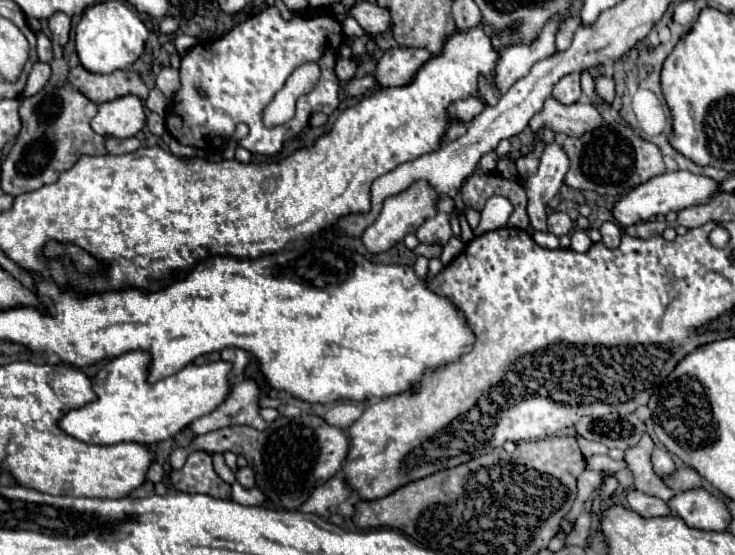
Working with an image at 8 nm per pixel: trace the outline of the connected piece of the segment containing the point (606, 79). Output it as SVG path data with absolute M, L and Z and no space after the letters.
M599 76L595 80L595 88L597 88L597 94L605 102L613 102L613 98L615 98L615 86L613 86L613 78L611 76Z

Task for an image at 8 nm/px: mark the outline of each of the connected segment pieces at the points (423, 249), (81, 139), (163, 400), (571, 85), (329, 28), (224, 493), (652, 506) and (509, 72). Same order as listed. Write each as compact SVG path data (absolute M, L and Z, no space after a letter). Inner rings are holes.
M419 244L413 252L417 256L425 256L425 258L439 258L441 256L441 246L439 244Z
M45 86L45 90L41 90L39 94L21 102L19 114L23 128L1 170L1 188L7 194L19 196L23 192L31 192L39 186L55 182L57 176L63 170L69 170L83 154L105 154L103 136L95 134L89 126L91 118L97 114L97 106L79 90L73 90L69 86Z
M127 352L113 358L91 378L97 400L69 410L59 420L59 428L85 444L155 444L175 436L195 418L215 410L229 394L229 362L219 360L201 366L187 364L183 370L155 384L147 382L147 366L149 354L145 352Z
M579 72L575 74L567 74L565 78L561 78L555 88L553 88L553 96L561 102L561 104L573 104L581 98L581 76Z
M271 6L243 20L219 40L197 44L181 58L181 90L177 92L173 108L167 116L167 130L181 144L195 148L209 148L215 144L217 148L233 136L239 122L245 122L249 126L249 134L239 144L249 146L249 152L253 154L277 154L287 134L299 134L315 112L331 114L337 108L339 80L335 78L333 66L343 44L341 30L341 22L323 8L315 8L307 14L295 12L291 20L285 20L279 8ZM305 62L319 64L321 78L317 86L309 94L299 96L293 120L277 128L265 128L261 122L263 108L283 88L289 74Z
M191 452L179 472L169 472L169 482L179 492L201 492L213 498L231 498L231 486L213 470L209 452Z
M631 488L625 494L625 500L629 504L631 510L635 510L637 514L645 516L645 518L653 518L653 516L667 516L671 514L669 506L665 500L661 498L651 498L649 494L639 494L639 490Z
M547 22L547 26L543 26L543 30L539 32L539 38L535 38L535 42L507 46L497 64L497 74L495 74L497 90L507 92L509 86L513 82L517 82L519 78L523 78L535 62L555 54L557 52L555 34L557 34L555 22Z

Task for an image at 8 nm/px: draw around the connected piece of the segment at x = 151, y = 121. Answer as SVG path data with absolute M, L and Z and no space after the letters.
M154 112L147 116L147 126L150 132L157 136L161 136L166 132L165 118Z

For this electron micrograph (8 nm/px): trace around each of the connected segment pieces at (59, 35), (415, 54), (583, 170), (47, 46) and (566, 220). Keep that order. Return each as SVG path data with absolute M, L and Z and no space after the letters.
M57 12L49 18L49 30L51 30L51 40L55 44L59 42L67 42L69 40L69 32L71 32L71 18L63 12Z
M389 48L375 68L375 78L381 86L403 86L409 84L421 64L431 54L423 48Z
M617 122L587 132L581 138L565 138L565 152L571 160L565 184L577 190L593 190L603 196L621 196L633 186L665 172L659 148L637 136L633 128L621 126Z
M37 32L37 56L41 62L51 62L51 58L53 58L51 40L43 32Z
M553 212L547 222L549 222L549 232L555 236L563 236L563 234L569 234L573 230L571 218L563 212Z

